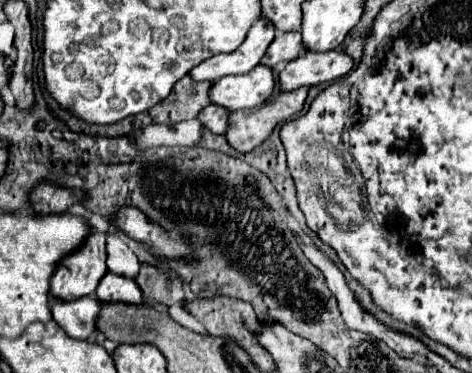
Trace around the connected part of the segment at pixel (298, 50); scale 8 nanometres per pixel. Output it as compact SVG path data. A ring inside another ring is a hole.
M279 32L273 40L273 44L267 48L267 54L263 56L261 64L265 66L277 66L279 62L289 62L293 58L299 58L305 54L305 44L301 42L301 32Z

